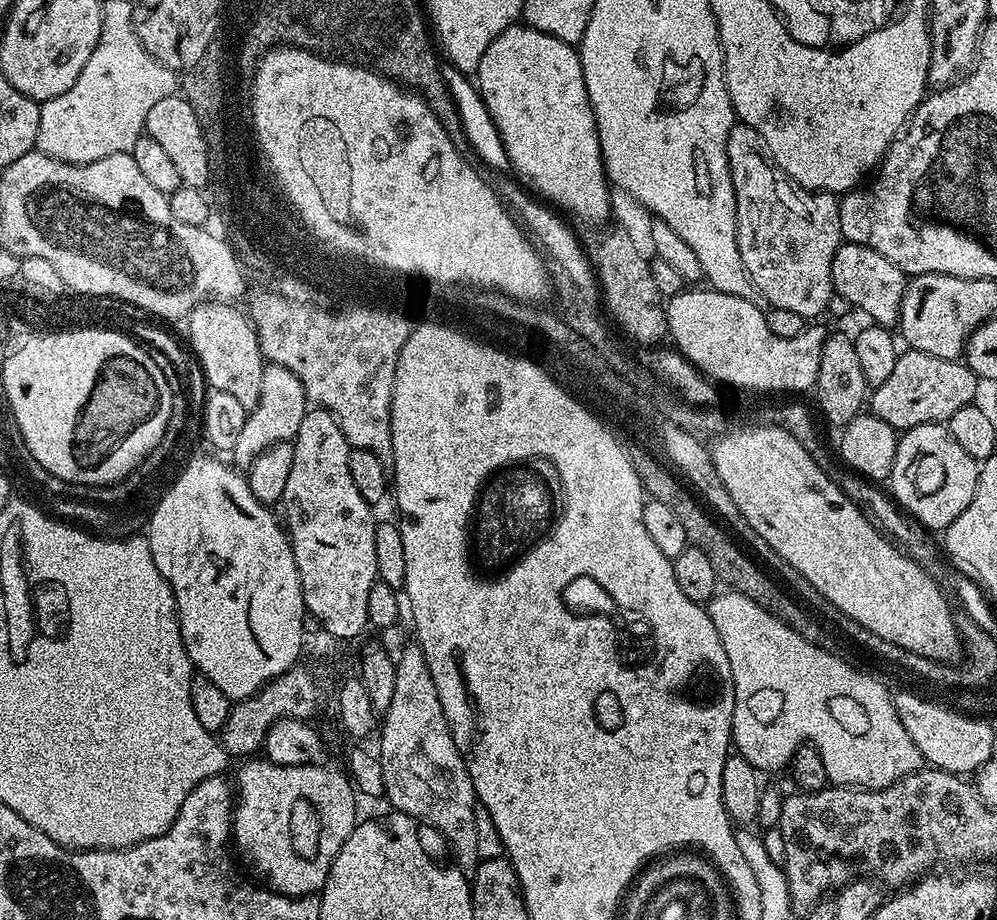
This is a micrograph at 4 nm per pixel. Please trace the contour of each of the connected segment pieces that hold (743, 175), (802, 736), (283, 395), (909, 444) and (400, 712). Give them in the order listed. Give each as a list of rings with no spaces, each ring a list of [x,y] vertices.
[[[739,122],[732,125],[728,135],[728,165],[736,191],[736,241],[742,266],[752,282],[753,289],[761,292],[771,307],[794,310],[794,314],[811,318],[824,316],[834,293],[832,263],[836,249],[842,243],[840,234],[840,201],[830,192],[809,192],[793,184],[788,175],[772,163],[764,139],[750,126]]]
[[[731,590],[721,591],[712,597],[707,605],[708,617],[714,622],[714,630],[718,630],[718,638],[722,638],[722,646],[726,650],[726,658],[730,658],[730,670],[732,671],[732,681],[734,682],[734,714],[732,715],[732,744],[735,751],[750,766],[755,768],[757,773],[776,772],[787,769],[793,754],[806,743],[812,744],[822,756],[822,766],[826,766],[826,774],[829,781],[836,786],[851,786],[854,788],[885,788],[894,782],[898,782],[903,776],[909,776],[912,772],[920,771],[922,761],[918,746],[914,746],[910,734],[906,734],[906,726],[898,718],[896,701],[893,693],[884,689],[884,684],[880,680],[875,680],[872,676],[867,676],[864,672],[859,672],[856,668],[851,668],[844,660],[839,660],[832,652],[827,652],[824,648],[819,648],[816,644],[811,644],[809,637],[802,633],[795,632],[790,625],[781,621],[774,614],[766,611],[748,597],[744,597],[738,592]]]
[[[265,363],[258,406],[247,413],[242,434],[238,437],[237,445],[230,452],[235,467],[247,470],[267,448],[274,447],[280,441],[295,440],[298,426],[302,426],[302,418],[309,407],[310,401],[302,390],[302,382],[298,382],[298,378],[290,374],[286,366]]]
[[[923,424],[907,429],[896,441],[896,457],[890,477],[891,495],[895,503],[915,520],[919,520],[929,530],[943,530],[970,506],[970,498],[974,498],[974,490],[980,473],[978,462],[954,442],[944,424]]]
[[[409,642],[395,657],[396,673],[394,674],[394,699],[390,702],[390,710],[382,713],[382,723],[378,728],[380,749],[378,755],[384,779],[384,796],[392,803],[397,812],[405,812],[413,816],[421,825],[433,828],[444,835],[448,848],[452,851],[455,867],[465,874],[476,871],[481,858],[478,854],[477,831],[475,829],[475,806],[478,803],[476,791],[472,785],[470,774],[464,765],[464,759],[454,746],[454,738],[450,734],[450,726],[446,714],[442,710],[442,702],[438,702],[438,690],[434,690],[434,678],[430,674],[430,666],[426,666],[426,654],[419,644]]]

